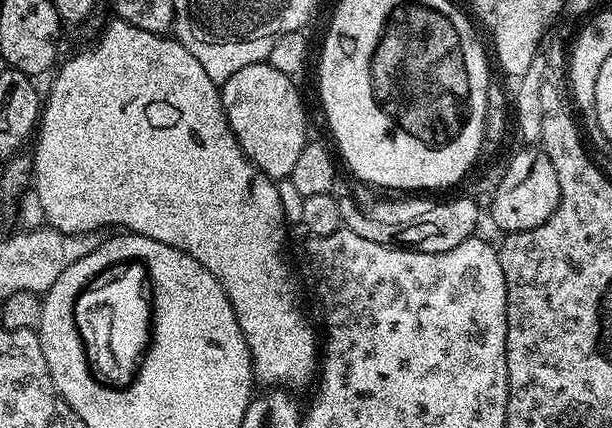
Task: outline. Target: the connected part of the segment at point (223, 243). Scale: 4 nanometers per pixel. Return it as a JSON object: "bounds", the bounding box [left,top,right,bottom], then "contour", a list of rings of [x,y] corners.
{"bounds":[31,18,319,390],"contour":[[[118,18],[113,22],[114,24],[106,26],[105,33],[98,38],[94,48],[71,57],[65,65],[62,63],[56,69],[57,77],[49,88],[49,96],[47,92],[44,97],[39,127],[35,132],[37,149],[31,152],[31,184],[37,190],[40,204],[43,205],[45,224],[68,236],[76,236],[78,232],[101,232],[105,228],[121,229],[129,234],[149,236],[155,242],[163,242],[172,251],[182,252],[188,259],[197,260],[199,266],[206,268],[210,276],[217,279],[217,284],[223,286],[235,310],[235,323],[243,330],[244,340],[253,359],[252,379],[256,383],[258,380],[265,384],[261,386],[276,386],[281,390],[298,390],[312,380],[314,383],[319,372],[319,336],[318,333],[317,336],[313,333],[313,328],[297,301],[297,288],[293,285],[289,264],[285,261],[285,208],[281,205],[281,192],[277,189],[280,187],[243,154],[233,131],[229,129],[220,87],[211,78],[207,78],[207,70],[199,66],[199,58],[195,58],[191,50],[168,35],[149,33]]]}

